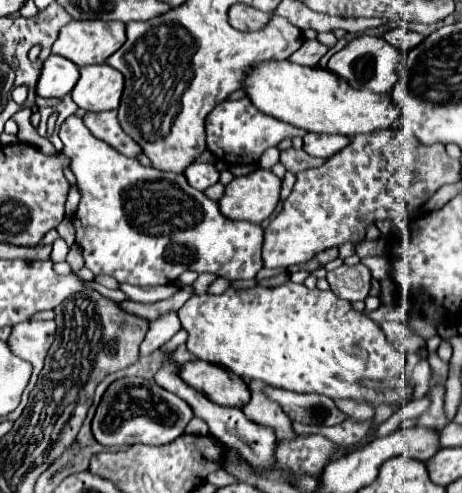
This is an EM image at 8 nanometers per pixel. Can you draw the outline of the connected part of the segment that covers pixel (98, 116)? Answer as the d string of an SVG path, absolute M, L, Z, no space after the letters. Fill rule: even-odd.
M117 111L87 113L83 117L83 123L91 129L91 133L95 133L95 137L113 145L115 149L119 149L119 153L123 153L127 157L135 157L137 153L141 153L139 145L135 145L135 141L131 141L131 137L127 137L123 133L123 129L119 127Z

